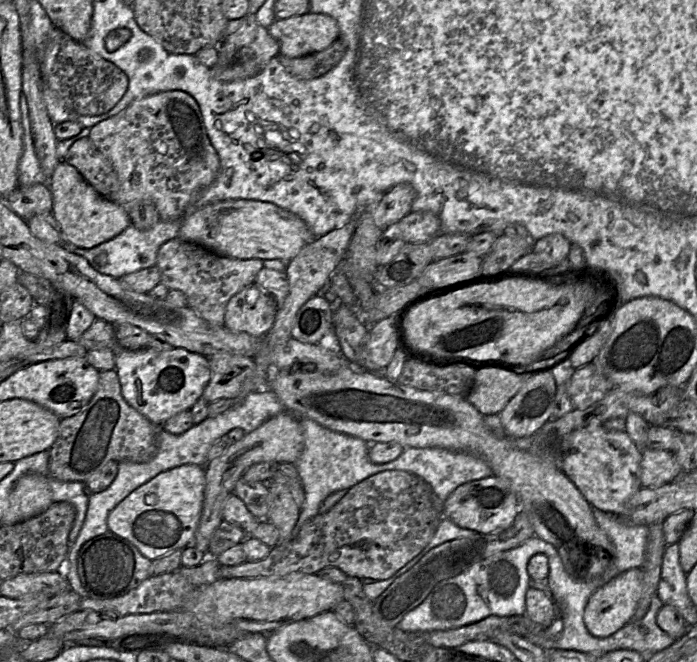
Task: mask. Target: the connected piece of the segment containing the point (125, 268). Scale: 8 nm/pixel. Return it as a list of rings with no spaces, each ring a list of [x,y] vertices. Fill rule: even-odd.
[[[181,216],[172,221],[159,220],[159,222],[157,222],[152,228],[148,230],[139,230],[130,224],[120,234],[106,242],[99,244],[98,246],[93,248],[69,246],[69,250],[74,252],[74,254],[85,258],[90,266],[97,272],[104,275],[109,275],[116,279],[120,279],[126,274],[156,265],[159,248],[165,242],[178,237],[183,221],[184,216]],[[102,252],[105,252],[108,257],[108,261],[105,265],[100,265],[96,262],[97,255]]]

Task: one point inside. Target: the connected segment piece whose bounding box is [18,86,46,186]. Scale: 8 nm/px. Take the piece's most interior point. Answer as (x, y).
(29, 171)

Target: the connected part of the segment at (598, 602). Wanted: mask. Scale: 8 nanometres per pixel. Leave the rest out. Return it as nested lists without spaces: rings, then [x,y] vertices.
[[[642,568],[624,571],[599,589],[589,598],[584,612],[584,623],[589,633],[597,638],[606,638],[628,624],[634,616],[643,588]]]

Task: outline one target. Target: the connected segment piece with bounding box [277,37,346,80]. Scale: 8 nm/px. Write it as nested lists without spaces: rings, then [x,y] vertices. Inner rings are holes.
[[[339,37],[328,48],[317,53],[298,58],[288,58],[278,53],[277,57],[289,75],[301,80],[311,80],[331,71],[345,53],[345,43]]]

